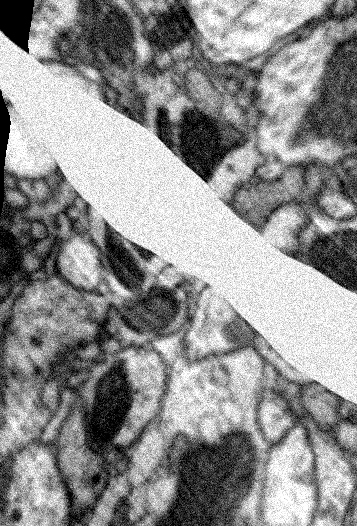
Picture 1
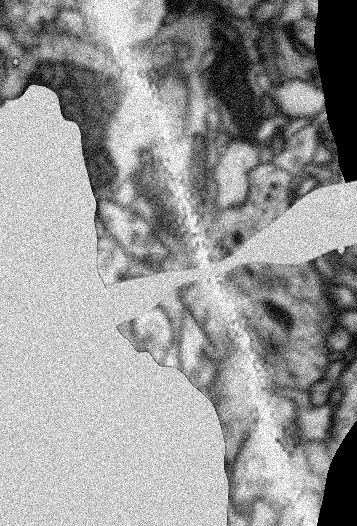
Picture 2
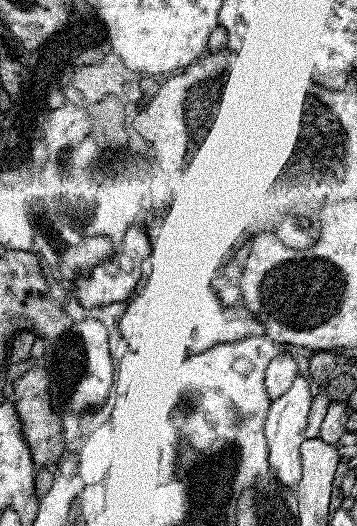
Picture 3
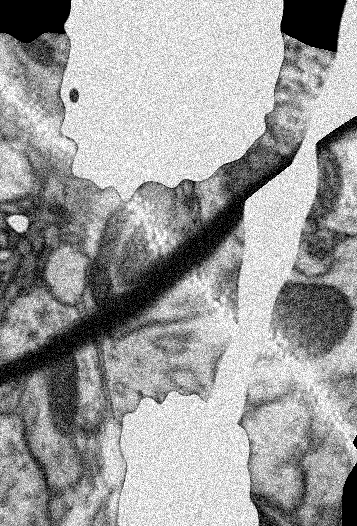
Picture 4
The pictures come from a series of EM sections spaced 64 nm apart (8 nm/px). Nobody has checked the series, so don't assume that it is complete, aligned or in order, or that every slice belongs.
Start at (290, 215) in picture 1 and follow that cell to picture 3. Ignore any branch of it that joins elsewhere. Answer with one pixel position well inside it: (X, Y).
(201, 324)

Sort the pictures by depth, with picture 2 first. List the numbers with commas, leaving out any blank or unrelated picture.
2, 3, 4, 1

